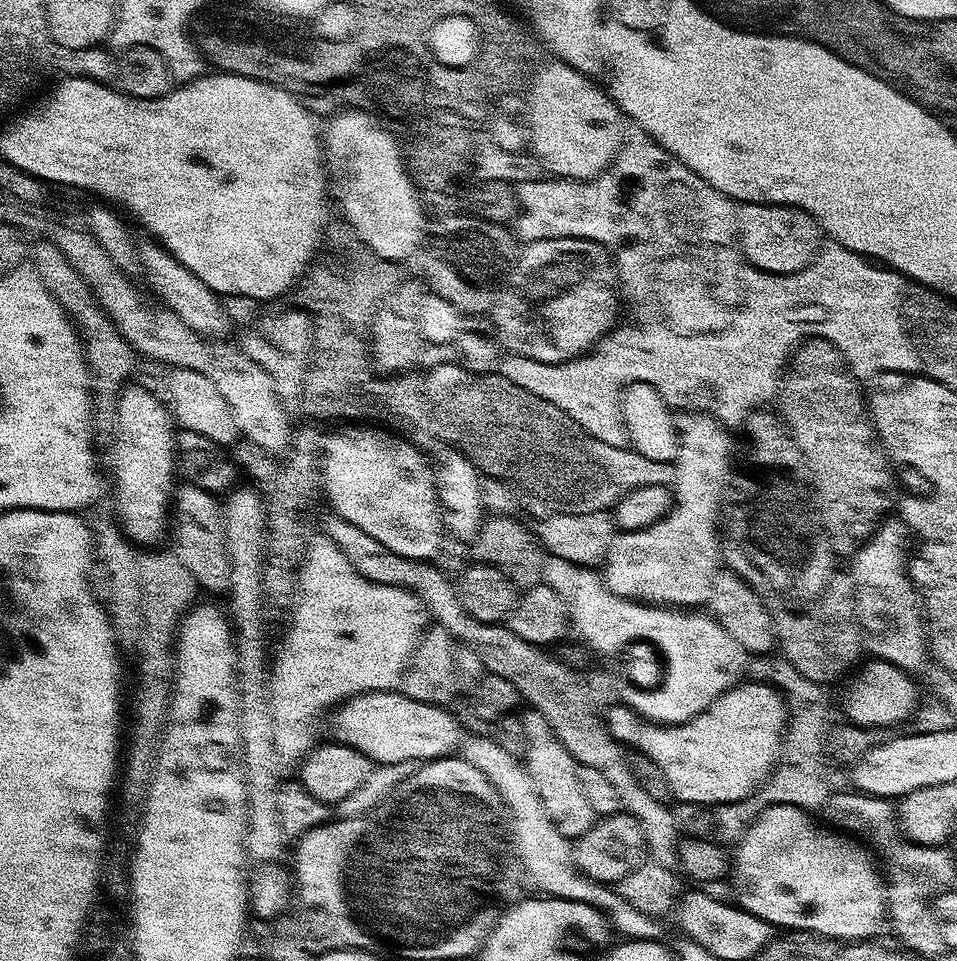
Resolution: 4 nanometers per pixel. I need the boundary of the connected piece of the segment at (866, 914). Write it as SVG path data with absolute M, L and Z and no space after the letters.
M775 804L765 810L753 824L748 825L748 829L744 831L743 838L735 845L734 851L736 851L736 856L734 852L730 860L730 881L732 880L732 892L736 895L736 897L734 897L735 903L750 914L754 914L758 918L762 918L768 924L775 926L777 929L784 928L780 930L810 932L818 936L826 936L834 940L843 940L845 942L873 939L873 937L879 933L876 931L878 931L883 924L884 926L886 924L888 902L885 892L885 877L878 871L875 863L872 865L873 857L869 855L855 839L845 838L840 834L833 834L827 827L824 827L825 829L816 829L815 826L812 825L811 818L808 816L811 815L803 808L795 808L789 804Z

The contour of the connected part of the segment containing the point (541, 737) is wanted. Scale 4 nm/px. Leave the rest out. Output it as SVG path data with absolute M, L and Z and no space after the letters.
M533 710L526 712L522 716L526 730L526 748L522 753L523 763L533 778L533 784L541 796L542 806L545 807L550 822L562 835L579 838L593 828L598 817L594 810L590 810L590 802L586 802L582 790L578 790L576 760L558 740L558 736L554 734L554 730L550 728L549 722L546 722L542 714Z

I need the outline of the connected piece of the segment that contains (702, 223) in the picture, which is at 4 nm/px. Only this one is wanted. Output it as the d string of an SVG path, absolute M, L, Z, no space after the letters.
M636 130L632 136L625 139L620 153L616 159L608 165L605 172L601 172L595 180L565 180L563 178L537 178L519 185L515 189L517 202L520 204L520 211L514 221L514 232L521 241L527 242L538 239L566 238L573 236L582 240L593 240L598 242L603 248L607 248L612 253L616 262L616 272L618 290L634 315L632 322L619 323L611 331L603 336L593 349L582 356L577 356L566 363L546 364L534 362L534 358L525 356L505 355L498 365L499 375L504 376L514 386L520 386L522 390L529 390L538 398L545 398L552 402L560 410L566 411L574 421L578 422L594 438L606 442L610 446L623 447L627 443L627 432L621 418L620 396L624 389L630 384L648 384L654 386L659 392L659 396L667 402L668 406L674 410L686 407L690 402L690 396L694 396L706 388L713 392L718 400L714 414L716 418L727 429L741 429L748 419L750 413L759 411L767 400L775 401L780 390L780 377L794 351L794 349L805 338L819 338L830 340L834 347L838 349L844 357L851 373L857 378L871 378L877 376L879 372L906 372L916 374L921 371L918 350L912 344L908 332L904 328L904 319L900 313L900 303L904 297L906 287L905 277L899 272L871 259L859 256L856 252L851 252L846 246L835 242L828 242L821 247L816 256L804 269L789 276L774 276L770 272L764 272L761 268L755 268L749 264L741 252L736 238L736 210L737 205L733 197L723 196L719 188L710 186L699 176L697 172L691 172L687 164L677 162L672 155L664 148L660 147L657 141L651 136Z

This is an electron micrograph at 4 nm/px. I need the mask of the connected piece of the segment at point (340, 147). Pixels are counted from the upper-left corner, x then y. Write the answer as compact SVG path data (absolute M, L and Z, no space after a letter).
M359 109L339 111L331 120L327 134L324 134L324 162L331 183L333 180L338 190L344 210L343 219L352 225L357 236L382 259L404 262L412 251L415 253L421 247L426 232L426 219L420 213L421 197L412 183L412 177L408 175L402 152L400 156L398 146L392 138L393 133L371 113Z

